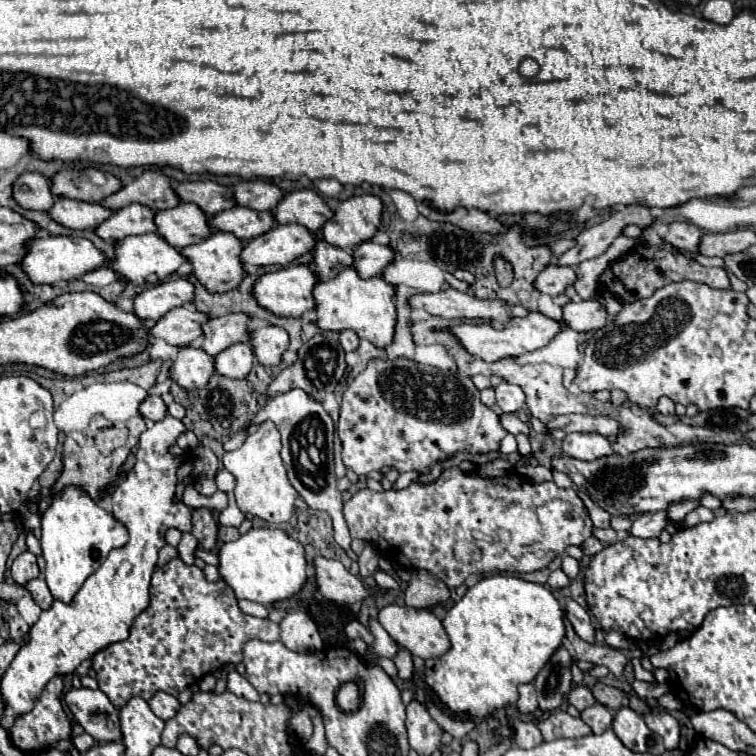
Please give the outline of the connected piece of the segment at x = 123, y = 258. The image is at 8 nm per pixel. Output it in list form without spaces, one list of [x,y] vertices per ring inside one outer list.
[[[144,233],[144,235],[130,235],[128,239],[122,239],[114,247],[114,257],[108,261],[108,267],[118,275],[124,283],[134,285],[152,285],[164,281],[168,275],[172,275],[186,259],[180,255],[178,249],[168,245],[158,233]]]

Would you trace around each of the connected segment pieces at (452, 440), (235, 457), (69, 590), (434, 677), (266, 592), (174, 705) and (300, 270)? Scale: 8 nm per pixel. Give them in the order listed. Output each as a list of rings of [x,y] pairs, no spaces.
[[[372,359],[368,367],[348,385],[340,405],[338,437],[342,441],[342,461],[356,475],[368,475],[382,467],[394,467],[400,473],[428,473],[434,463],[450,459],[458,451],[488,453],[498,451],[506,431],[498,415],[480,401],[480,391],[470,377],[460,377],[452,371],[420,365],[410,359]]]
[[[260,423],[260,427],[248,435],[240,449],[222,457],[222,463],[236,477],[234,497],[242,513],[260,517],[268,523],[284,523],[292,517],[298,493],[286,477],[286,467],[280,459],[280,431],[276,431],[274,423]]]
[[[68,485],[42,513],[42,555],[46,561],[44,579],[52,595],[70,603],[80,585],[104,563],[108,553],[128,541],[128,529],[106,509],[102,509],[82,487]]]
[[[495,573],[472,585],[466,595],[448,609],[442,625],[450,637],[450,649],[436,657],[436,661],[426,661],[424,681],[436,693],[436,701],[450,709],[454,717],[488,717],[498,709],[516,705],[518,685],[532,683],[536,673],[562,643],[564,611],[556,597],[542,585],[528,583],[513,575]]]
[[[252,527],[238,541],[222,543],[218,551],[218,573],[234,591],[236,599],[248,599],[262,605],[296,595],[306,581],[306,559],[302,545],[282,529]]]
[[[156,691],[154,697],[152,697],[148,703],[150,703],[152,711],[154,711],[160,719],[164,719],[164,721],[168,721],[168,719],[172,719],[172,717],[176,715],[174,709],[176,709],[176,711],[180,709],[178,699],[172,697],[172,695],[168,695],[168,693],[164,693],[164,691]]]
[[[290,265],[258,277],[252,297],[276,317],[300,317],[304,311],[314,309],[314,283],[316,275],[306,265]]]

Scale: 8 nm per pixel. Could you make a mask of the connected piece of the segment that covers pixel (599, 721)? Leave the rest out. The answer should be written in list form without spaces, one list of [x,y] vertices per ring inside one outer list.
[[[594,703],[592,707],[580,711],[580,719],[596,733],[600,735],[604,729],[608,729],[612,725],[612,713],[600,705],[600,703]]]

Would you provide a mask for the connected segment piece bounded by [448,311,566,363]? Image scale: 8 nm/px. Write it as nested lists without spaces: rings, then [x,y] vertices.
[[[530,311],[526,317],[512,317],[508,321],[508,325],[504,325],[502,329],[496,329],[490,323],[464,321],[460,325],[452,325],[448,331],[456,337],[456,341],[470,355],[474,355],[474,357],[478,357],[478,359],[482,359],[486,363],[494,363],[494,361],[500,361],[500,359],[506,359],[506,357],[518,357],[522,353],[546,347],[562,327],[566,327],[566,325],[560,323],[560,321],[552,321],[552,319],[544,317],[542,313]]]

